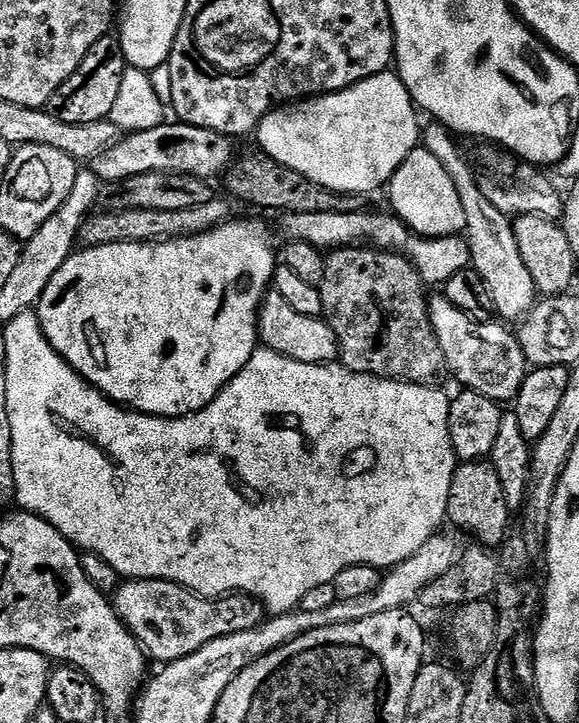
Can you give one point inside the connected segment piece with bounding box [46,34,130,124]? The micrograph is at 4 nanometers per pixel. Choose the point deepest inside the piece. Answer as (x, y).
(88, 96)

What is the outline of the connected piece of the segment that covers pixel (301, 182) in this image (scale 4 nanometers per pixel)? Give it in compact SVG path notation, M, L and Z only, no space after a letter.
M257 154L257 156L250 157L249 160L242 161L237 168L236 166L237 164L227 173L226 179L228 178L228 188L238 199L245 200L248 204L257 204L260 208L278 208L274 210L279 210L281 213L330 211L337 207L337 197L333 195L333 193L319 188L318 185L306 179L302 174L298 174L294 170L282 166L276 160L271 160L269 156Z

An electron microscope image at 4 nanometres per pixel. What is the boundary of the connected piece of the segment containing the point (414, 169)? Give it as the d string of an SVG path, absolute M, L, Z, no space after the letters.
M423 146L414 149L404 159L402 166L398 166L387 185L387 192L392 199L391 211L417 236L458 236L466 227L466 212L462 210L462 198L458 196L450 174L443 168L442 162Z

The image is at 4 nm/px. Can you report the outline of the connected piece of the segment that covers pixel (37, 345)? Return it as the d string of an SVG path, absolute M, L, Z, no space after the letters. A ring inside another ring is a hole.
M29 310L18 314L18 318L7 321L3 328L2 343L6 346L6 410L8 411L10 434L12 435L12 473L14 474L14 486L16 487L15 503L23 511L33 512L35 516L40 516L46 522L55 525L56 529L65 538L71 540L77 549L85 550L93 556L101 556L108 563L109 569L113 573L116 571L120 578L130 580L173 580L174 583L182 585L183 588L189 588L197 596L205 598L224 598L232 593L243 594L255 598L269 613L279 614L299 609L303 605L300 603L315 588L320 588L323 584L331 585L336 576L342 574L342 570L346 570L350 566L368 564L372 568L381 570L395 568L402 561L409 560L431 536L437 535L441 531L440 523L444 524L447 521L448 498L458 459L450 435L450 401L452 398L450 394L446 394L447 391L443 387L430 387L410 383L410 381L386 379L370 373L354 372L348 367L344 367L339 360L326 363L300 362L300 360L294 360L294 358L282 355L265 345L261 345L256 348L254 354L251 355L250 361L246 362L246 366L242 368L240 373L232 378L217 394L214 402L210 402L202 410L198 410L189 416L145 416L133 414L131 411L115 404L113 400L102 398L91 384L85 382L81 376L76 375L76 371L48 344L48 339L44 337L44 331L40 325L40 317L35 311ZM80 476L88 476L88 480L92 485L80 484Z

